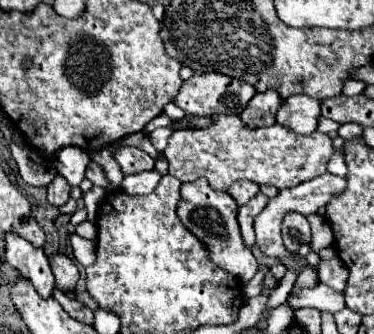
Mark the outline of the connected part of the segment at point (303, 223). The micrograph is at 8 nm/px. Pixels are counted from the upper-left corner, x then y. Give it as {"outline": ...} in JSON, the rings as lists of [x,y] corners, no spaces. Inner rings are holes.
{"outline":[[[291,212],[283,220],[283,244],[289,252],[297,252],[303,244],[311,242],[311,226],[305,216]]]}

